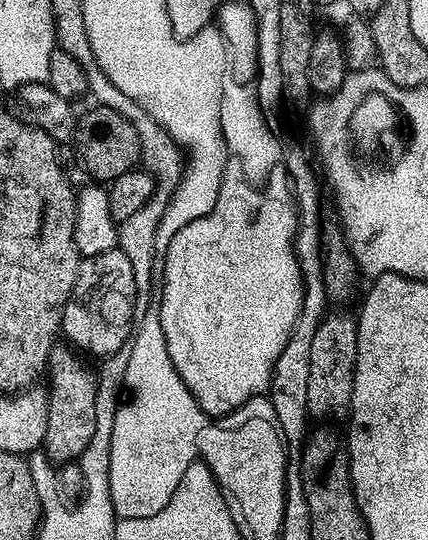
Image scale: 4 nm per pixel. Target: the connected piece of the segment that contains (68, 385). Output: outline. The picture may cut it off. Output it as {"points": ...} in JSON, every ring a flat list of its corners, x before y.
{"points":[[53,348,52,354,48,356,48,368,46,370,46,381,48,377,48,418,46,419,46,433,42,452,48,461,75,462,94,434,94,399,96,398,96,377,75,357,77,354,71,348]]}

